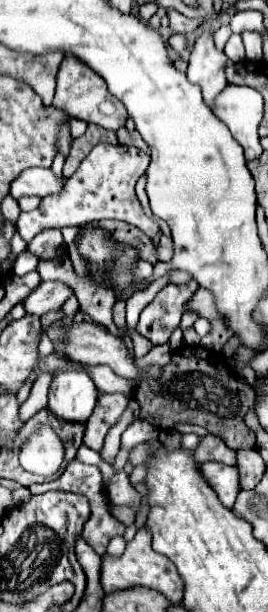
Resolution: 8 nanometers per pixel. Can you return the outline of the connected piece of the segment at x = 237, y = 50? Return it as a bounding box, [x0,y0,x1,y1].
[225,35,245,63]

